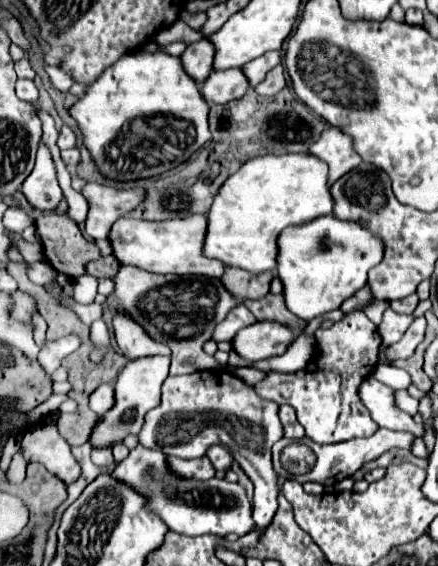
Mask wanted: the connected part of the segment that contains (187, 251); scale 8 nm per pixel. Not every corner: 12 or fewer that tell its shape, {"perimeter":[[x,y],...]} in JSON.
{"perimeter":[[205,214],[167,222],[119,218],[121,264],[221,278],[203,256]]}

